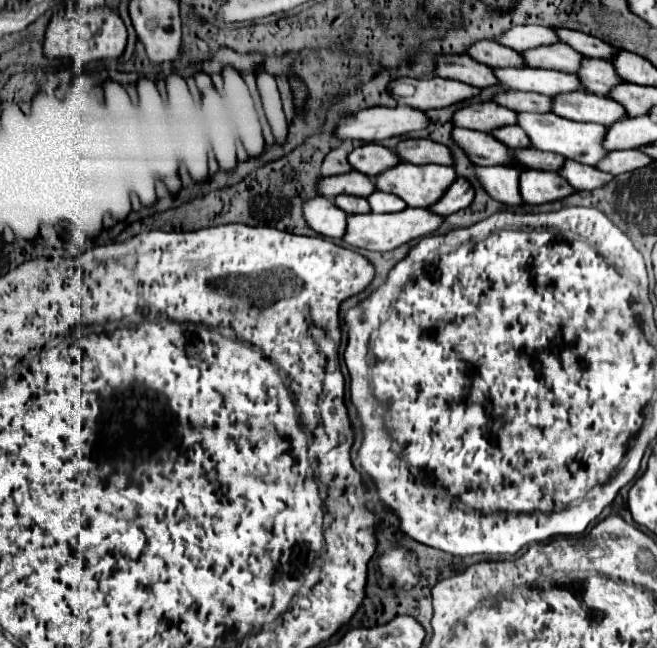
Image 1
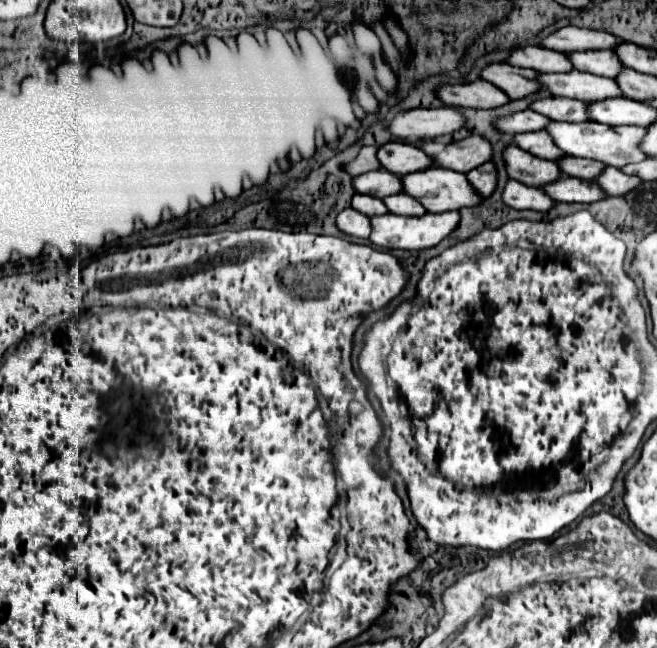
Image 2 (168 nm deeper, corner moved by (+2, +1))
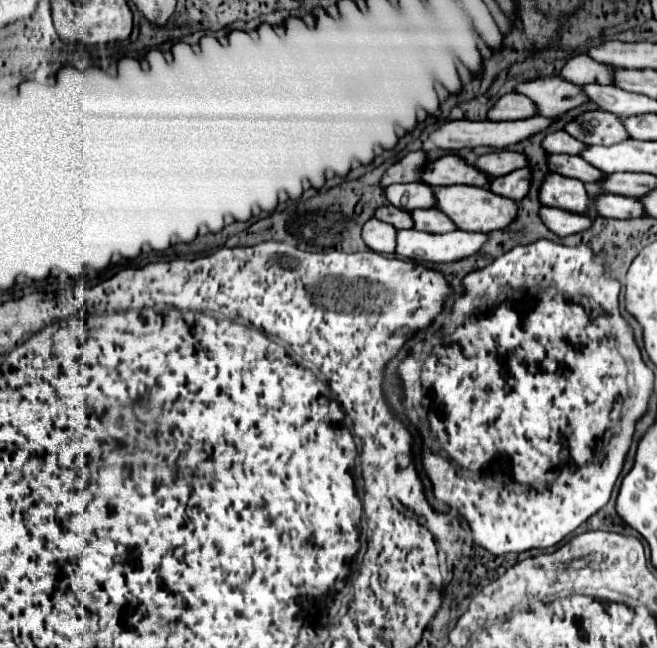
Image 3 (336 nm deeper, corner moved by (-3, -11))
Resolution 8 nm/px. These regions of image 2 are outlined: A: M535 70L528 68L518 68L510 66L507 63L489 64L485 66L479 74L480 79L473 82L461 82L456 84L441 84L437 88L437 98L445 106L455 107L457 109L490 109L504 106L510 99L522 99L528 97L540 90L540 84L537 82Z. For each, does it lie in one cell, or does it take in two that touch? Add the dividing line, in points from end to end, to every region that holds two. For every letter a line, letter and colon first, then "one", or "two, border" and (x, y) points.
A: two, border (480, 79), (482, 78), (493, 83), (510, 98)

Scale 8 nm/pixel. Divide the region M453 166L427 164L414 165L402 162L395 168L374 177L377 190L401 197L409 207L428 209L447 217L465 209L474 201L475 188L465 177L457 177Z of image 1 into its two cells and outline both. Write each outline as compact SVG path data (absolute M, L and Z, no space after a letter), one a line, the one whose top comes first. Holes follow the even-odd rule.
M402 162L374 177L377 190L401 197L409 207L428 209L458 179L453 166Z
M458 177L453 182L453 185L449 186L440 201L435 203L434 206L428 207L428 210L447 217L447 215L467 208L474 201L474 197L475 188L473 188L470 181L465 179L465 177Z

